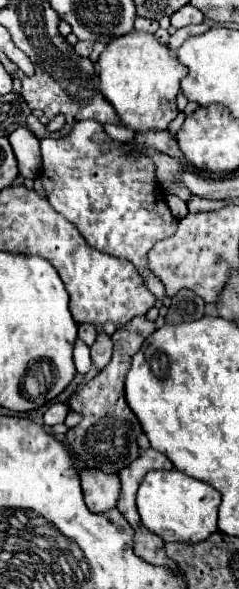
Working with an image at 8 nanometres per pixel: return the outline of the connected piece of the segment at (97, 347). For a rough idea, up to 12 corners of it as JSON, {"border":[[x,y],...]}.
{"border":[[99,331],[91,345],[91,359],[101,371],[109,359],[113,341]]}

